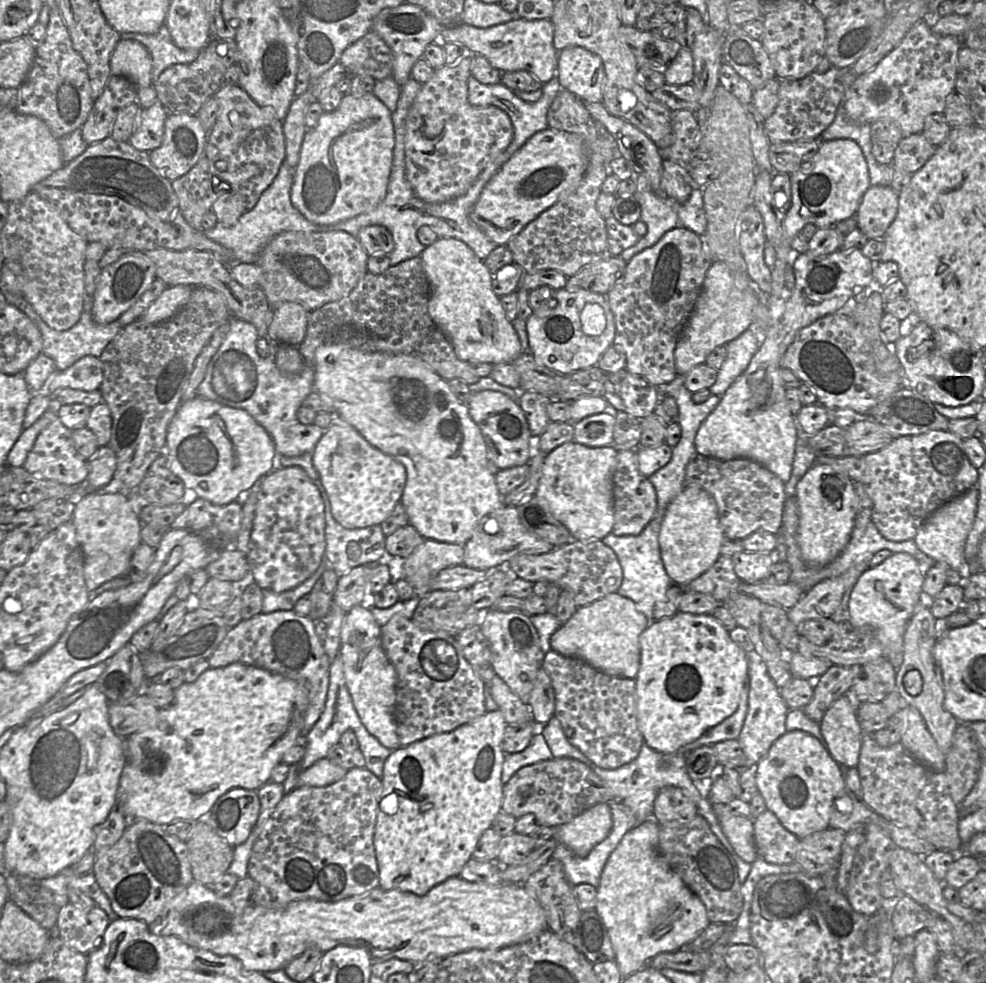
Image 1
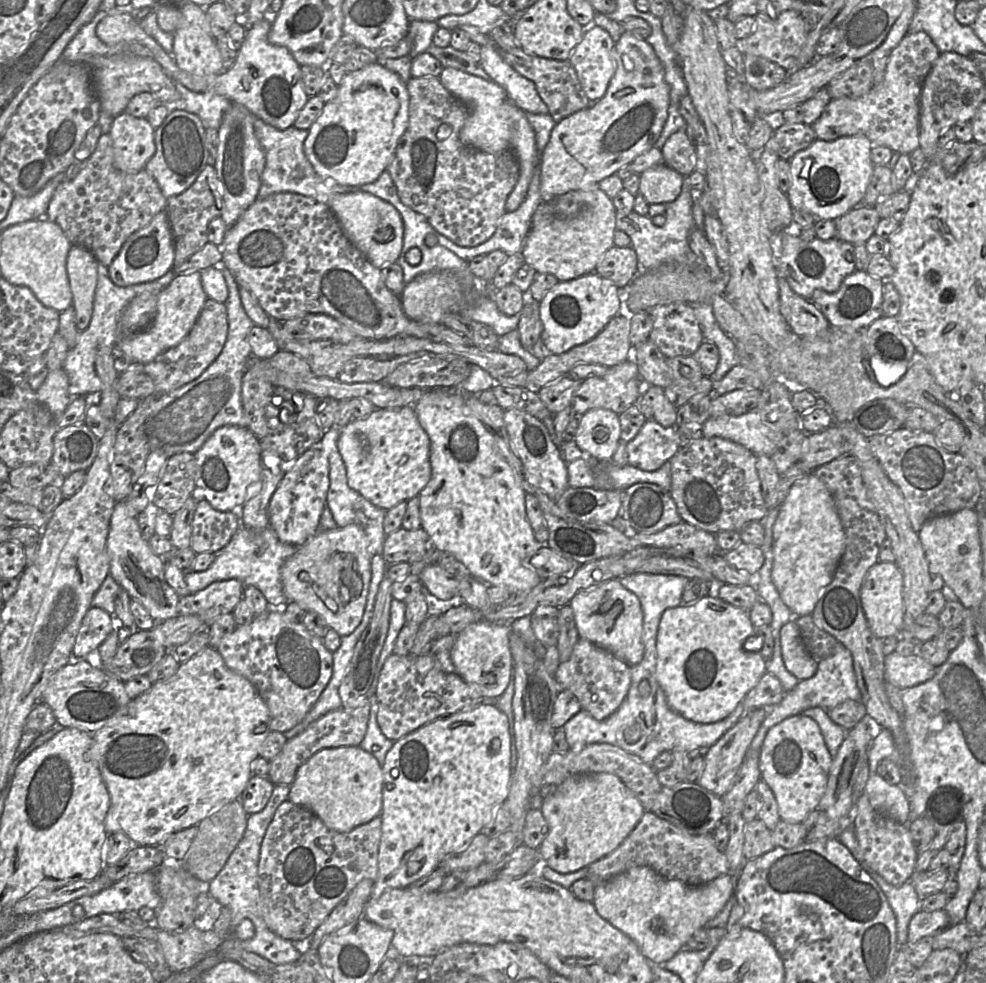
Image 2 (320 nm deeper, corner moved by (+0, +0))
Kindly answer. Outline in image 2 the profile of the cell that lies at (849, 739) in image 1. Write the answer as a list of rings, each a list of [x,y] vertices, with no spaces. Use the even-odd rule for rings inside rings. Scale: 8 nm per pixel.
[[[878,561],[870,567],[861,588],[861,604],[872,633],[879,638],[900,635],[904,626],[903,574],[895,562]]]

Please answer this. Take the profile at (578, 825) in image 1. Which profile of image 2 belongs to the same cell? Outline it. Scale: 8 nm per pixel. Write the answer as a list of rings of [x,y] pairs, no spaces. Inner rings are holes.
[[[610,773],[577,774],[565,779],[541,804],[547,823],[547,834],[540,847],[542,862],[558,873],[572,873],[596,862],[614,851],[635,828],[645,809],[619,777]]]

